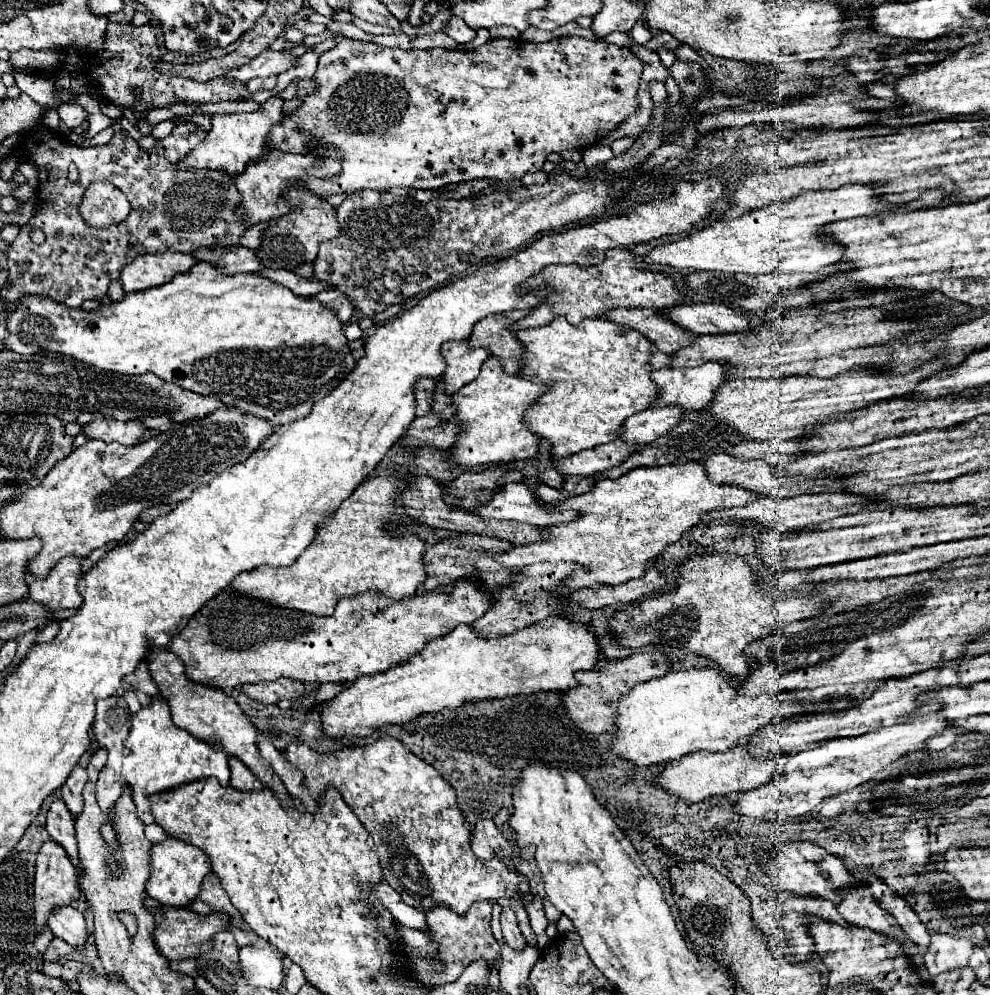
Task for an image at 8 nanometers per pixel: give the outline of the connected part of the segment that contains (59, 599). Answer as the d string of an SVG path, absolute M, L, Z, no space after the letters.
M76 556L62 558L46 578L28 572L26 584L30 586L30 598L54 612L62 608L80 608L82 596L78 594L78 582L82 574L82 558Z

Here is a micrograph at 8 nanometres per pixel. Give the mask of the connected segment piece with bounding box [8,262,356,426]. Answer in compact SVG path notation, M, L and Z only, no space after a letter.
M198 262L194 266L194 270L190 270L190 274L178 274L174 276L174 280L170 280L168 284L162 284L158 288L152 290L140 290L140 292L130 292L124 296L122 302L114 302L112 306L100 306L98 310L86 312L82 308L74 310L68 306L62 306L60 302L48 300L48 298L40 298L40 296L24 296L20 300L18 310L12 312L12 316L8 318L8 326L10 326L10 350L18 352L18 354L40 354L40 352L60 352L64 356L72 356L80 362L98 366L102 370L110 370L110 372L120 372L120 374L146 374L146 372L154 372L156 376L160 376L166 382L174 382L186 390L192 390L196 394L202 396L218 396L218 400L228 406L228 408L238 408L246 414L252 416L262 416L266 420L270 420L272 424L290 424L296 422L300 418L306 418L310 414L310 408L316 400L324 398L326 394L330 394L356 366L356 360L352 356L352 350L348 348L348 340L344 336L344 324L338 318L338 314L314 300L314 298L304 298L304 296L296 296L292 294L292 290L288 290L286 286L280 286L268 278L262 278L258 274L236 274L236 276L228 276L224 274L218 266L212 266L208 262Z

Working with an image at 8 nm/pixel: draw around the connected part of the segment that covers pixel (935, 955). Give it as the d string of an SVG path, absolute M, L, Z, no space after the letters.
M932 932L928 952L924 954L924 968L930 976L936 976L952 968L962 968L968 964L972 948L972 940L962 938L958 934Z

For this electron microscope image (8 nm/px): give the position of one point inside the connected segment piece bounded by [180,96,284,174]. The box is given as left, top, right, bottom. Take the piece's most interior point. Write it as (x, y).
(235, 139)

